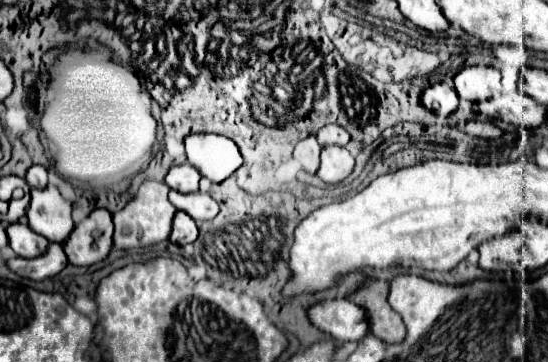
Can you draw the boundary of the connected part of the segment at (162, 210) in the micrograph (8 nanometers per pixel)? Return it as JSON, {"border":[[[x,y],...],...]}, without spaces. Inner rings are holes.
{"border":[[[143,181],[137,195],[119,211],[113,215],[115,223],[115,247],[117,249],[135,249],[135,247],[149,247],[165,241],[171,233],[171,221],[175,215],[175,207],[167,199],[169,187],[165,183],[157,181]]]}

